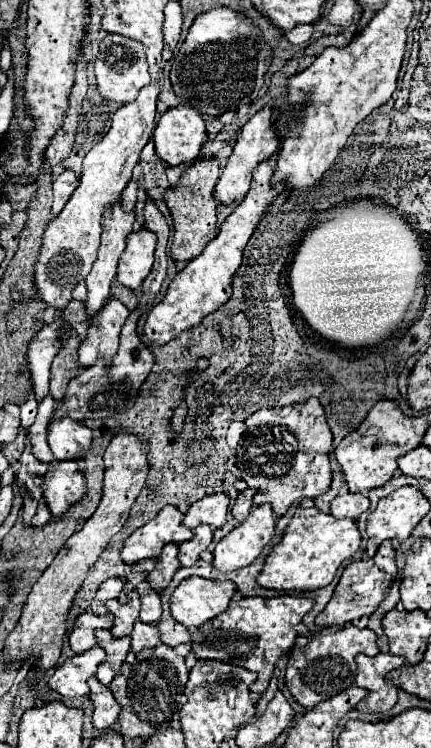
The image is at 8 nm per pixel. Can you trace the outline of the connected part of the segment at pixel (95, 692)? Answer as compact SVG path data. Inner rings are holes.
M96 677L88 679L88 685L90 685L90 699L94 703L94 717L92 717L92 725L96 729L108 729L112 727L112 723L116 723L122 707L118 705L118 701L114 699L112 691L102 685Z

